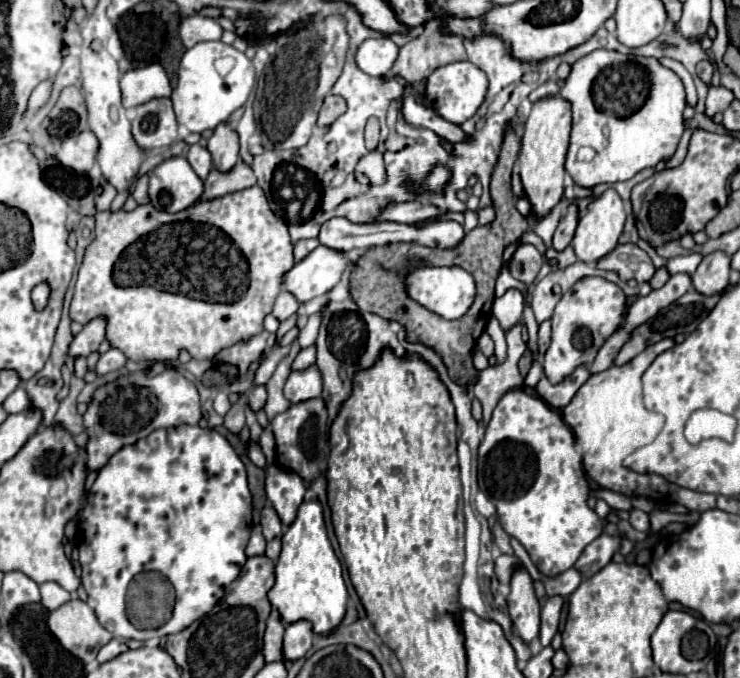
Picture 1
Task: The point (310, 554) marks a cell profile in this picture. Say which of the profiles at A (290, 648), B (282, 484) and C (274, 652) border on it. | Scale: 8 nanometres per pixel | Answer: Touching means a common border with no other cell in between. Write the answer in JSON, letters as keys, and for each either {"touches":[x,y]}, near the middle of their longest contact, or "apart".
{"A":{"touches":[304,620]},"B":{"touches":[296,514]},"C":{"touches":[280,615]}}

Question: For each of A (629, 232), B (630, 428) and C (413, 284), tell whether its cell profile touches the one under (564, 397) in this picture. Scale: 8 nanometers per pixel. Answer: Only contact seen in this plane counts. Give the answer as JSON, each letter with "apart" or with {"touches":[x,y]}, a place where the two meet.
{"A":"apart","B":{"touches":[576,392]},"C":"apart"}

